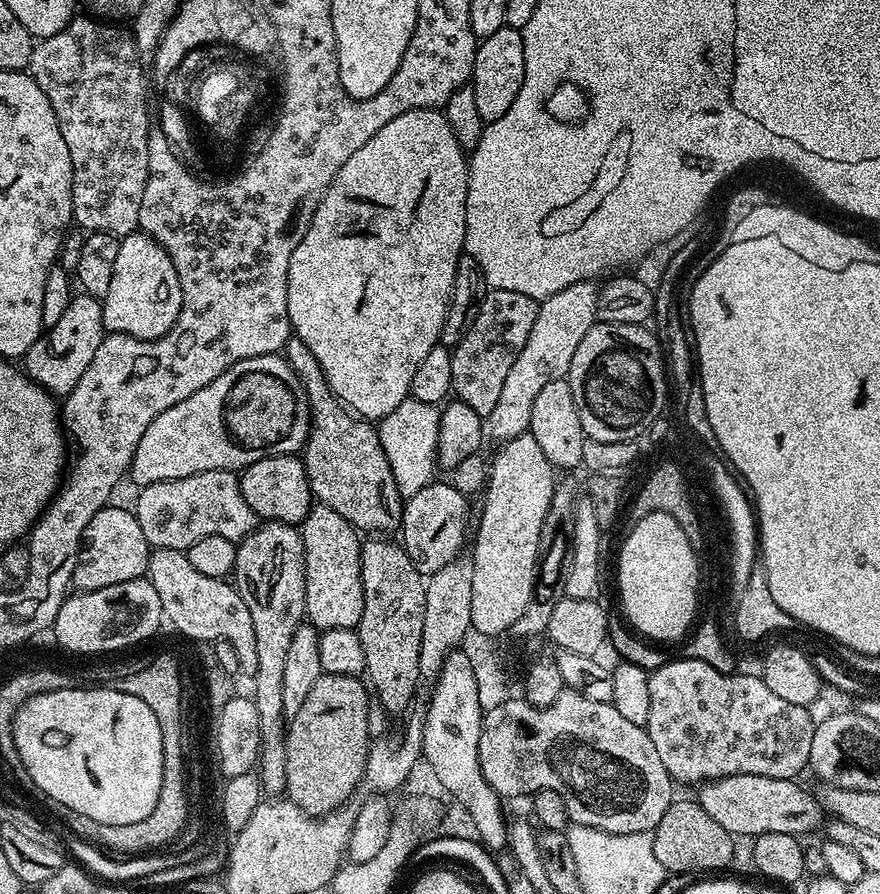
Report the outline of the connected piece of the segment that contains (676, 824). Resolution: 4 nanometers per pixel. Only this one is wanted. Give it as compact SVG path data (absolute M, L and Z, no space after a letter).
M673 799L672 804L662 814L662 822L651 831L654 842L654 854L662 862L665 873L700 872L696 874L716 874L732 860L736 852L737 841L706 810L702 810L699 799Z

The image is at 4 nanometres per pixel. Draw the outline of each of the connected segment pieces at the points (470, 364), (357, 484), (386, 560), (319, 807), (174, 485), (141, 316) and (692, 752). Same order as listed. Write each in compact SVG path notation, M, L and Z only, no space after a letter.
M488 288L485 291L470 330L466 330L456 347L451 349L455 399L468 404L480 417L488 417L498 402L510 366L514 366L514 358L518 358L522 346L526 346L526 337L534 327L539 309L538 301L526 294L518 294L518 290Z
M293 334L282 349L282 355L288 364L298 374L302 386L308 395L308 406L312 409L312 429L308 431L308 443L302 449L304 469L312 487L312 495L319 503L330 506L342 514L364 534L392 534L400 526L402 515L402 497L394 474L390 470L390 462L382 450L380 434L375 423L369 422L341 404L340 399L332 393L326 382L326 374L322 374L322 366L314 354L310 354L310 346Z
M370 536L360 545L363 610L358 631L366 654L364 672L375 699L377 696L388 712L404 712L416 696L416 687L422 684L419 647L426 614L426 582L403 547L390 540Z
M326 672L314 682L298 714L287 721L286 796L310 816L343 809L352 791L361 787L370 747L368 696L370 700L369 689L360 676Z
M219 468L199 472L190 478L154 482L139 489L134 503L138 526L152 548L188 549L198 538L218 534L218 538L242 541L256 529L258 518L240 493L240 477L235 471Z
M137 230L120 240L110 290L106 290L102 303L102 318L108 332L157 340L174 326L182 310L182 286L170 254L153 236Z
M683 658L669 659L658 670L650 673L650 718L646 725L650 742L658 749L662 766L672 775L673 781L699 785L706 780L717 780L734 774L762 774L770 778L791 780L809 767L810 742L814 742L817 721L807 707L786 702L773 694L770 686L759 675L740 676L719 672L706 662Z

